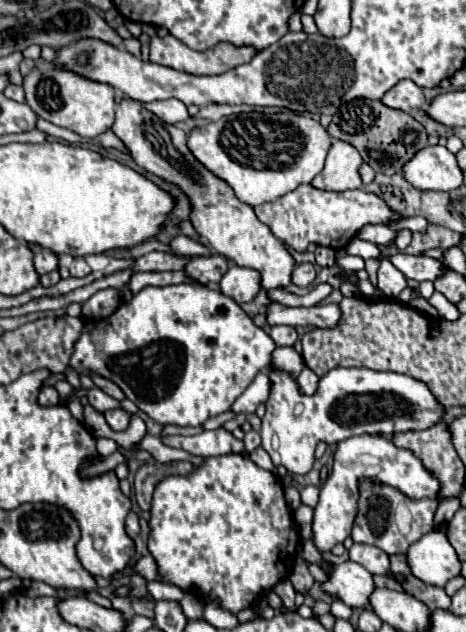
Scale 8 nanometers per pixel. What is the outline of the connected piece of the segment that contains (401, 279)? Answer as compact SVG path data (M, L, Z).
M384 259L380 263L380 269L378 269L378 289L386 295L386 297L396 297L400 295L404 289L408 287L408 281L406 277L388 261Z

